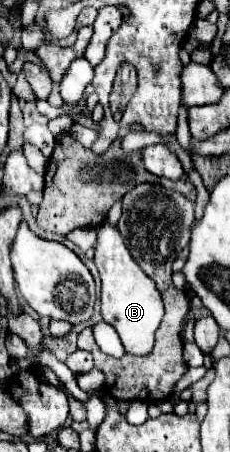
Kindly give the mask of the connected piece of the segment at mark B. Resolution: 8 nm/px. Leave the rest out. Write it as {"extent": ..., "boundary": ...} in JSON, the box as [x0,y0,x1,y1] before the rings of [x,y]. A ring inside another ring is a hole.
{"extent":[95,221,163,355],"boundary":[[[107,221],[97,227],[95,265],[101,277],[101,313],[103,321],[115,327],[123,347],[131,355],[147,355],[155,343],[155,331],[163,319],[163,301],[157,285],[137,267],[121,233]]]}

